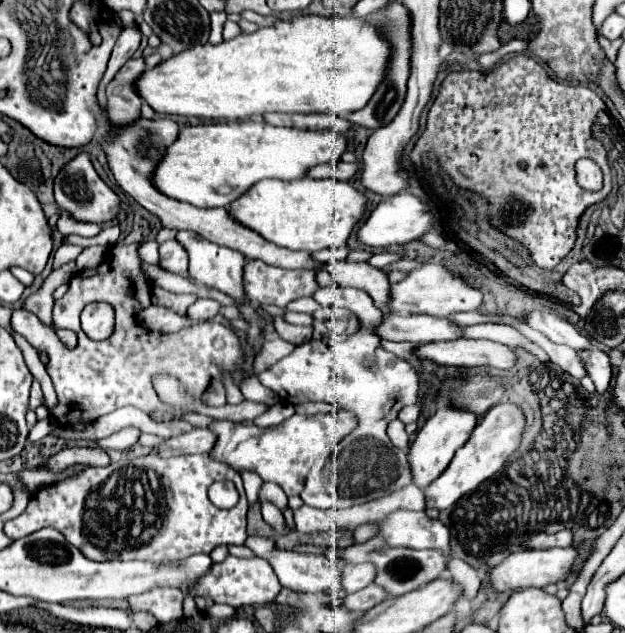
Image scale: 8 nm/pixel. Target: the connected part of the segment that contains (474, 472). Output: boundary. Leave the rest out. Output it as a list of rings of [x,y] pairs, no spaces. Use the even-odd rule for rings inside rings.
[[[497,404],[487,414],[483,414],[475,426],[471,438],[465,442],[463,448],[457,450],[455,458],[451,460],[451,466],[447,466],[447,470],[431,486],[425,488],[427,508],[447,510],[459,498],[463,498],[467,492],[475,490],[481,482],[489,480],[495,472],[499,472],[501,466],[505,464],[505,460],[519,446],[523,428],[525,428],[523,414],[515,404]]]

